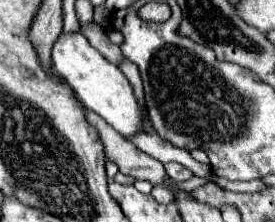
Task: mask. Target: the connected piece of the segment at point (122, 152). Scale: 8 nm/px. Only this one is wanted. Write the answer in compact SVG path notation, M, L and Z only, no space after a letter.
M87 113L87 119L89 123L93 123L93 127L97 127L105 145L107 159L115 161L121 173L133 175L135 179L147 179L153 185L161 185L167 179L161 161L139 151L131 141L125 141L125 137L117 137L117 133L113 133L113 129L109 129L109 125L101 121L101 117L93 117L93 113Z

